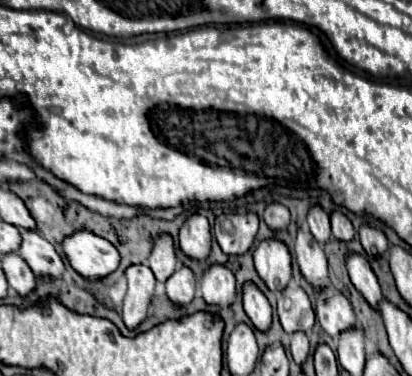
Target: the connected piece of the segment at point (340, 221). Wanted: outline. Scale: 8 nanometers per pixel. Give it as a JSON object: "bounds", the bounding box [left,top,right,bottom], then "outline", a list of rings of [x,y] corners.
{"bounds":[331,213,355,243],"outline":[[[333,213],[331,215],[331,231],[333,231],[333,237],[337,241],[349,243],[355,237],[355,231],[353,231],[351,221],[345,215],[341,215],[341,213]]]}

